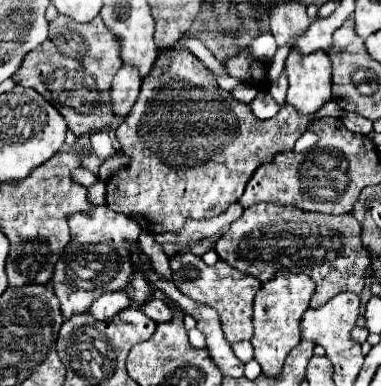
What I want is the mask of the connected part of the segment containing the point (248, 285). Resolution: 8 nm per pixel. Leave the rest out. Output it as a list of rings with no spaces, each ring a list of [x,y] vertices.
[[[178,253],[170,257],[170,267],[174,273],[174,285],[190,299],[210,305],[218,311],[222,321],[222,331],[228,343],[248,341],[252,337],[252,299],[260,289],[260,281],[248,273],[240,273],[232,265],[218,261],[216,265],[208,267],[202,257],[194,253]]]

